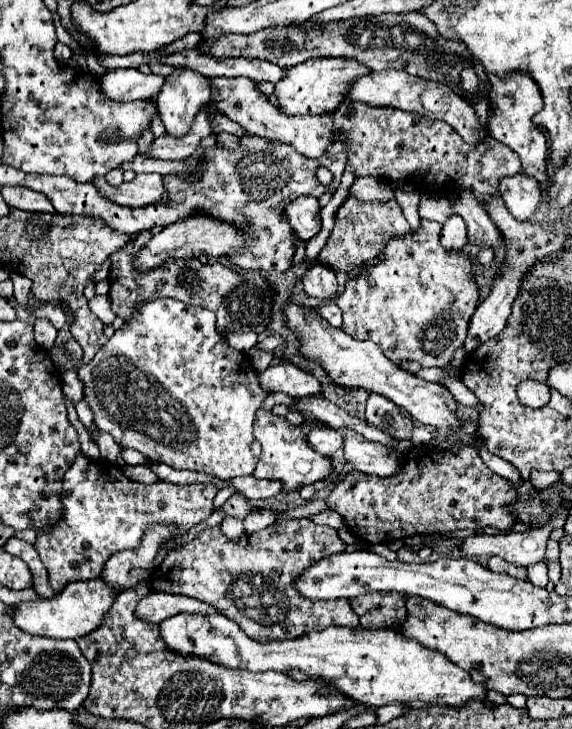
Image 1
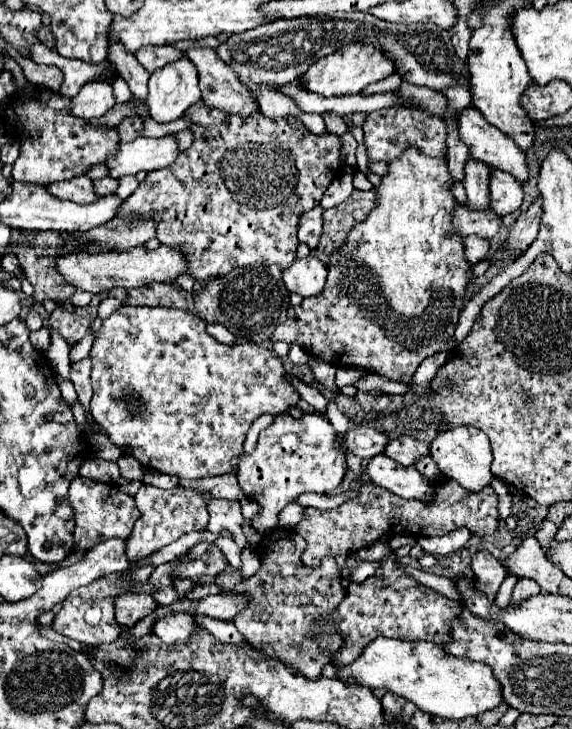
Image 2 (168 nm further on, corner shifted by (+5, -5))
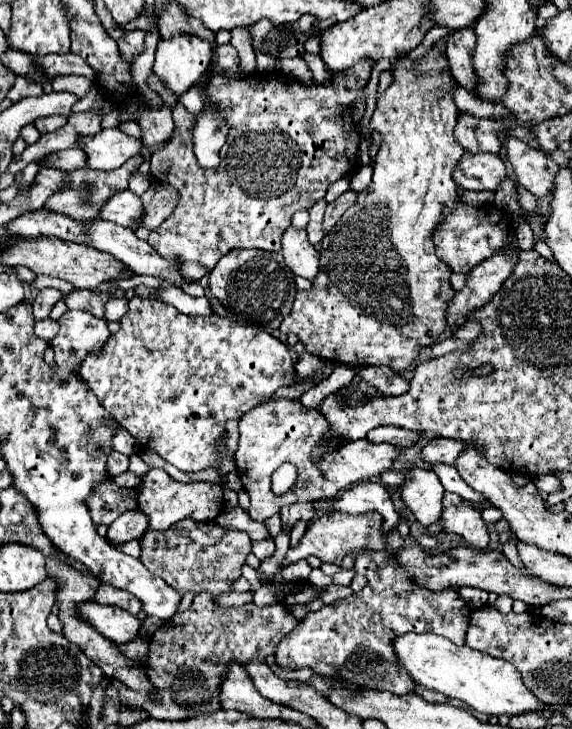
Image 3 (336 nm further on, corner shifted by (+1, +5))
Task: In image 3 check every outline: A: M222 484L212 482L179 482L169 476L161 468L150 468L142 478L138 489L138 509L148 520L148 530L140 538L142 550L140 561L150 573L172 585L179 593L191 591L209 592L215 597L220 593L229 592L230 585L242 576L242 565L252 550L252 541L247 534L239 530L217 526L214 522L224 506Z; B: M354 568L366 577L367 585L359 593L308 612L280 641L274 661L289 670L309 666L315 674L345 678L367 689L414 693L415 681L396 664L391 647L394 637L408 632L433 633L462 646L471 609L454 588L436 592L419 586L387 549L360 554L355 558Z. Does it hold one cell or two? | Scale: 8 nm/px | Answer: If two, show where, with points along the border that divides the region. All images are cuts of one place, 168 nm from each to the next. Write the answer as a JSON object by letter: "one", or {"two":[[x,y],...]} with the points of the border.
{"A":{"two":[[213,522],[199,522],[185,518],[164,530],[148,530]]},"B":"one"}

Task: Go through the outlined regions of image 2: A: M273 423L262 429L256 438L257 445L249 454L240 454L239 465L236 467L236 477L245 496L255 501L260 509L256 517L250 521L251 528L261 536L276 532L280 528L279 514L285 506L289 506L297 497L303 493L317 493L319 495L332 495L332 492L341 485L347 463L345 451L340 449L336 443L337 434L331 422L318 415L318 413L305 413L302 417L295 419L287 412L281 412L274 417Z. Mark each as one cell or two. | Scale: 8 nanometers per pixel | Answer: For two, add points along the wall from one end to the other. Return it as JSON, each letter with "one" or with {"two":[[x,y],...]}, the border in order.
{"A":"one"}

